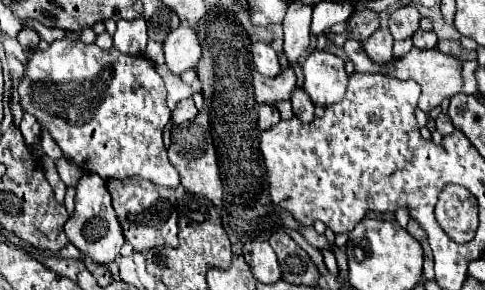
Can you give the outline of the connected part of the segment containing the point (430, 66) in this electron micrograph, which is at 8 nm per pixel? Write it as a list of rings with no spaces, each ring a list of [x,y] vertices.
[[[413,48],[407,56],[393,60],[391,66],[395,68],[395,72],[391,72],[395,78],[401,80],[415,80],[421,86],[421,98],[419,98],[419,108],[423,112],[431,112],[433,108],[439,106],[439,102],[443,98],[453,98],[455,94],[461,92],[463,88],[463,60],[451,56],[451,54],[443,54],[441,50],[433,48],[433,50],[419,50]]]

